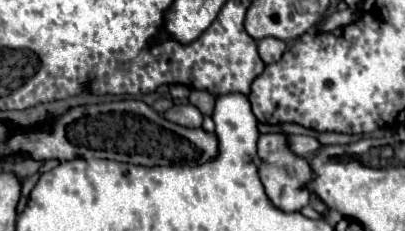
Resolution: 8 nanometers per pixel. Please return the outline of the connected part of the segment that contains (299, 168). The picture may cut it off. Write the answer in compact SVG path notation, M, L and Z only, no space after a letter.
M279 133L259 137L257 157L259 157L259 177L261 177L261 183L265 187L269 201L285 213L301 211L309 203L309 197L311 197L309 191L303 189L303 185L311 179L311 169L307 169L307 159L293 155L287 149L285 135L279 135Z

